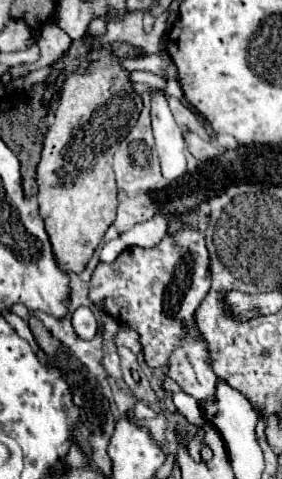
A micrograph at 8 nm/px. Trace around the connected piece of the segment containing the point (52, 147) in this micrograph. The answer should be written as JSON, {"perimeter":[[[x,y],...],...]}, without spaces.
{"perimeter":[[[101,51],[101,57],[85,71],[73,73],[67,77],[61,93],[61,101],[55,113],[55,123],[49,127],[41,161],[37,165],[37,201],[39,201],[39,217],[45,223],[45,231],[49,235],[53,255],[57,265],[65,273],[81,273],[89,259],[93,257],[95,247],[101,243],[105,231],[115,221],[117,211],[117,185],[113,173],[113,153],[117,151],[117,141],[129,135],[131,127],[137,123],[141,113],[141,97],[133,91],[127,71],[121,69],[115,57],[109,51]]]}

